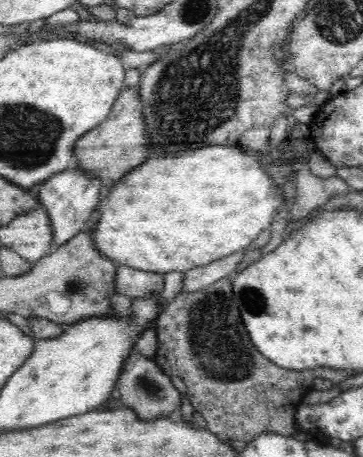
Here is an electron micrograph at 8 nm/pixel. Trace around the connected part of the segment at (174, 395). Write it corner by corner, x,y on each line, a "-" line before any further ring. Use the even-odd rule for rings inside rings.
136,346
129,352
124,361
115,386
120,392
120,400
122,400
124,406
132,408
133,411
136,410
136,414
140,418
148,418
148,420
172,414
176,410
176,404
180,406
183,400
180,390
176,389
170,381
170,375
167,375
161,369
155,359
147,359
140,354

